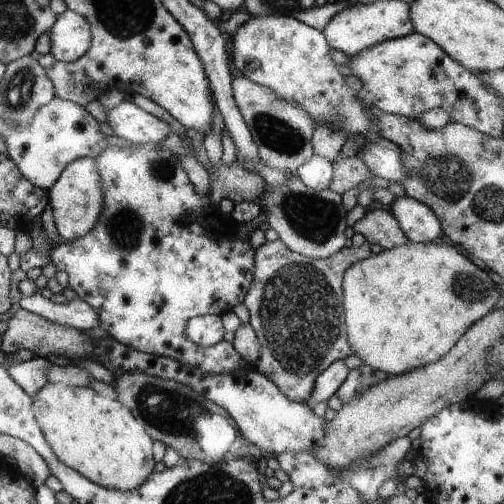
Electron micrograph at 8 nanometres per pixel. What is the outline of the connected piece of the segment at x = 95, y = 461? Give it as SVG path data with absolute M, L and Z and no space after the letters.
M50 382L37 390L32 400L36 422L58 460L88 480L129 491L142 486L153 473L157 463L152 451L154 440L120 401L104 398L91 387Z

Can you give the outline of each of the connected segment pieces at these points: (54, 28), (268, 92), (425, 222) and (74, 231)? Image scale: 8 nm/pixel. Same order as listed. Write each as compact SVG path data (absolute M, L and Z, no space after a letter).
M66 9L57 16L50 27L51 45L49 53L57 61L71 63L86 54L91 45L91 26L88 20Z
M244 76L233 80L231 87L236 106L243 114L259 157L267 167L294 174L299 166L312 158L315 152L311 138L318 124L300 105L285 101L272 89Z
M403 195L396 197L389 207L400 228L410 241L442 241L442 225L428 206Z
M77 158L73 160L56 179L48 193L48 204L52 208L54 222L58 234L64 243L72 242L88 234L100 218L103 209L102 181L93 158Z

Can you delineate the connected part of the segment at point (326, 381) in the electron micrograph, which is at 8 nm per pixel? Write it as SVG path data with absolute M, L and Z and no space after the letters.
M342 359L332 362L322 374L317 376L313 393L306 404L314 407L318 402L329 400L342 386L350 371L351 369Z

